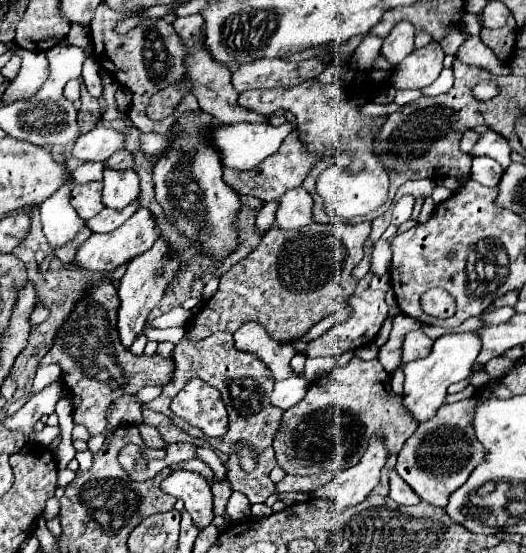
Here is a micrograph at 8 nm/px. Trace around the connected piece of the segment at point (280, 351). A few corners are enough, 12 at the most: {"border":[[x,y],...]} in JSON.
{"border":[[255,322],[235,334],[237,350],[259,354],[275,380],[293,376],[297,353]]}

